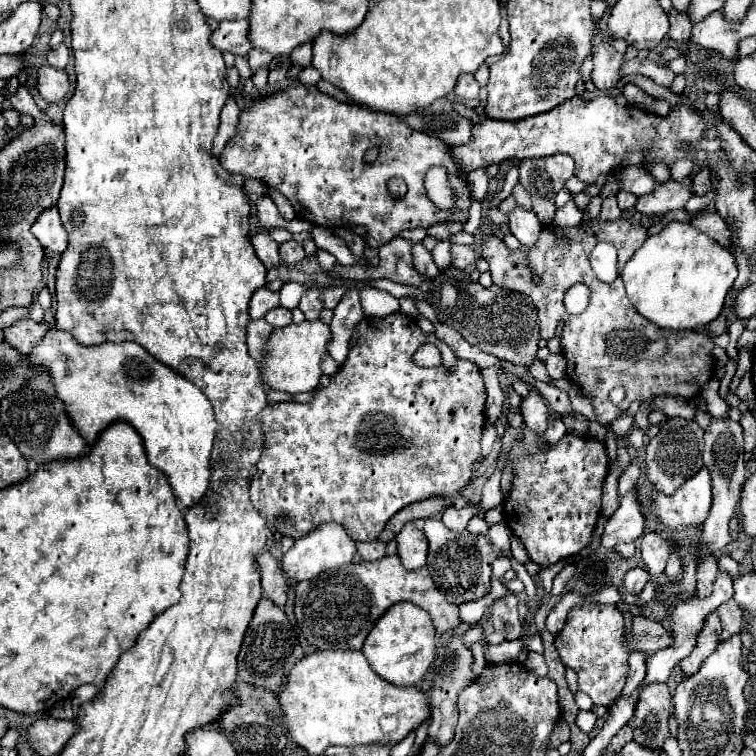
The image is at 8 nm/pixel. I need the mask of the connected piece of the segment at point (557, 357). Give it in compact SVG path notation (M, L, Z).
M555 353L555 355L547 357L545 367L547 367L547 373L551 374L553 379L559 379L559 374L566 375L567 360L561 353Z

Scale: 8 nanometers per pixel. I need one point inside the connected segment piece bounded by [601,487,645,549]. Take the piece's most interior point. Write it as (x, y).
(627, 524)

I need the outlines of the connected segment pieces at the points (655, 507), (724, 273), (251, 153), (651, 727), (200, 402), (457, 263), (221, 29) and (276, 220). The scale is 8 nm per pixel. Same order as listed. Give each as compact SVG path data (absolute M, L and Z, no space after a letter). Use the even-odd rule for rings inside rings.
M705 467L687 479L673 495L655 493L649 511L671 531L703 523L711 509L711 475Z
M671 221L663 231L651 235L641 245L641 249L627 261L625 269L621 271L621 279L625 283L627 297L637 307L637 311L657 327L675 331L697 329L719 317L725 305L725 295L733 287L733 281L737 279L737 263L733 253L723 249L717 241L709 239L705 233L697 231L691 223Z
M293 83L269 97L253 99L241 113L235 135L227 141L221 153L221 165L229 173L253 177L263 181L265 185L277 189L281 195L289 199L295 207L297 219L309 221L319 227L335 229L335 227L355 227L365 225L369 229L365 241L369 247L381 247L399 235L405 229L415 227L429 227L441 221L461 221L465 223L469 217L469 203L471 203L471 189L467 181L461 177L459 167L455 165L449 147L435 137L419 133L405 125L399 117L381 111L369 111L359 105L341 103L333 97L327 97L317 89L317 85L303 85ZM369 147L379 147L379 157L371 163L365 161L365 151ZM441 165L447 169L449 183L455 191L455 209L443 211L439 209L423 189L423 179L429 167ZM391 177L401 177L407 183L407 195L403 199L393 199L387 189L387 181Z
M651 683L639 691L635 715L629 727L635 729L635 741L645 747L659 749L669 735L667 719L671 713L671 693L665 683Z
M51 310L44 312L44 319L51 325L51 333L47 333L47 337L43 337L43 341L29 353L29 361L51 369L55 393L63 401L71 423L75 425L79 435L87 441L87 445L93 445L99 433L107 429L113 421L129 423L141 435L145 453L151 465L167 475L169 485L179 505L183 509L189 509L191 505L199 503L203 493L209 487L209 477L211 477L209 455L213 449L215 433L217 433L217 421L213 415L213 407L209 399L203 395L203 391L191 385L191 381L179 377L179 373L155 361L155 357L151 357L135 341L103 343L97 347L85 347L85 345L79 345L67 331L55 329L55 314Z
M451 245L451 265L461 271L469 271L475 265L475 249L471 245Z
M223 21L211 35L211 43L227 53L233 55L247 55L251 51L249 43L249 21Z
M269 195L259 197L259 201L257 201L257 217L259 217L261 225L267 227L267 229L285 227L285 229L289 229L289 231L301 231L301 229L293 227L293 223L287 223L287 221L281 217L275 201L273 201Z

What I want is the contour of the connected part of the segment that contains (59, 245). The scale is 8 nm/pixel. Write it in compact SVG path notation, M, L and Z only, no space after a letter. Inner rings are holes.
M57 207L47 209L45 213L39 215L39 219L35 221L31 233L37 237L37 241L55 253L63 253L67 249L67 231L61 225Z

